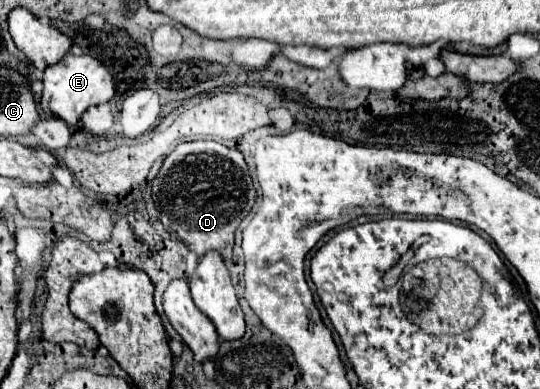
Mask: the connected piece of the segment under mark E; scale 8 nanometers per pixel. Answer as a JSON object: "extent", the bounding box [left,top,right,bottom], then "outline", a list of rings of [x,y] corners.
{"extent":[41,53,115,125],"outline":[[[67,53],[59,63],[45,69],[41,107],[45,113],[63,119],[67,125],[77,125],[85,109],[89,109],[91,105],[107,103],[113,95],[115,95],[113,77],[103,63],[99,63],[89,55]]]}

